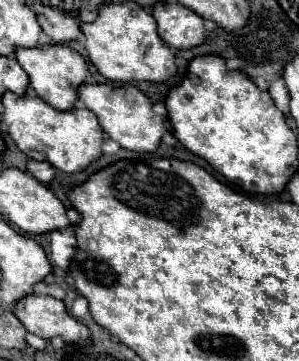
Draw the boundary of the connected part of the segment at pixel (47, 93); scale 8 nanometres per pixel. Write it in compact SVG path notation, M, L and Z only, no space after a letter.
M48 45L48 47L34 47L34 49L18 49L16 59L26 69L30 77L30 87L36 91L40 99L44 99L48 105L60 111L74 109L78 99L78 87L84 85L86 79L90 77L88 65L78 51L66 45Z

